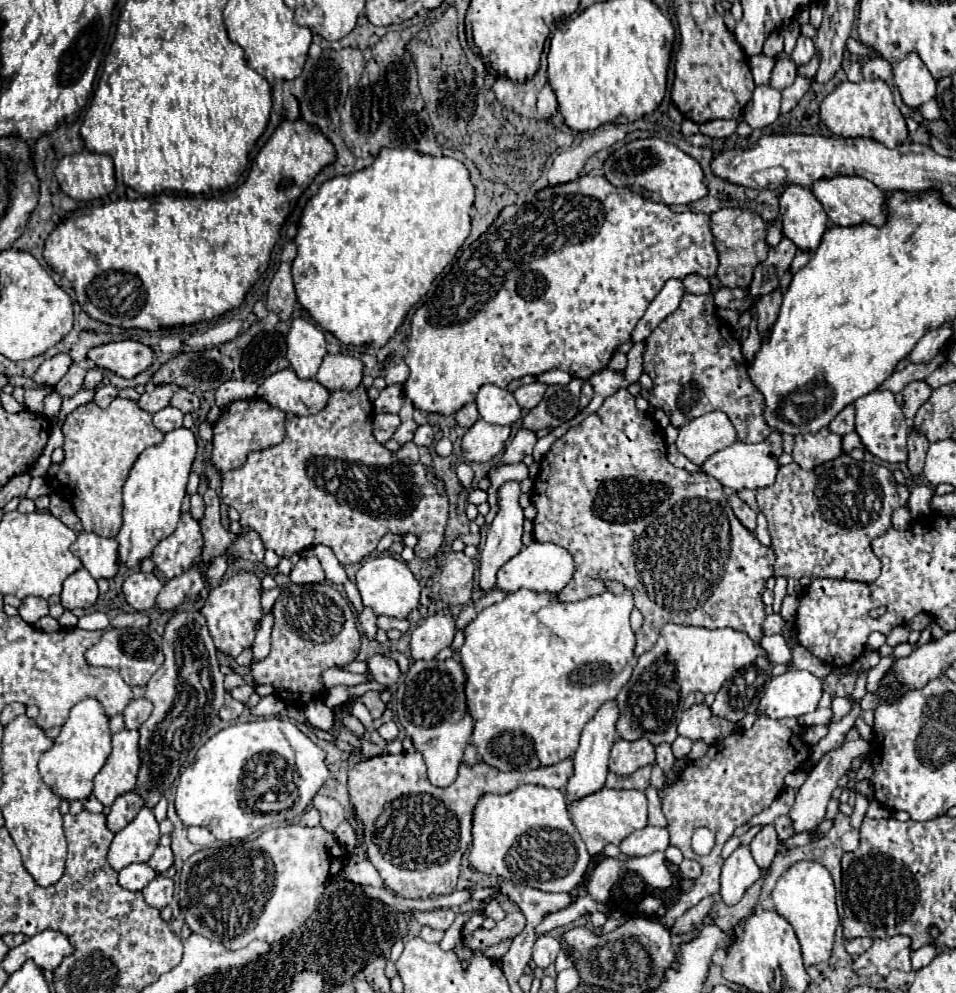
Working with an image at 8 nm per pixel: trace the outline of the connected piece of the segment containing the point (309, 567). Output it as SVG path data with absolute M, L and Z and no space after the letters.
M303 556L291 570L293 584L315 584L323 580L325 580L325 574L315 556Z

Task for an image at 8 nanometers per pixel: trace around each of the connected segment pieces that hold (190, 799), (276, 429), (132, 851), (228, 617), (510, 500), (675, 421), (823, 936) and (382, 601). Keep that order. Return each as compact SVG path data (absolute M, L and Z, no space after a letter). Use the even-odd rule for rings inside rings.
M261 718L245 724L231 724L211 736L195 754L195 760L185 768L175 792L175 812L185 826L203 826L217 840L243 840L263 826L281 824L301 816L311 804L311 798L325 784L329 776L325 752L313 744L293 722L279 718ZM263 752L275 752L293 771L292 782L297 786L298 798L290 808L278 813L257 812L255 806L243 804L247 762Z
M249 398L249 400L237 400L223 408L219 420L213 426L213 464L221 472L229 472L233 468L239 468L249 452L263 450L269 446L275 446L285 436L285 412L279 408L269 406L265 400Z
M143 808L121 832L115 834L107 860L113 870L121 870L133 862L147 862L159 846L159 824L149 808Z
M253 572L235 574L233 578L229 578L227 582L221 582L219 586L215 586L209 592L209 596L201 608L201 614L205 616L209 634L221 652L237 658L245 648L249 648L253 644L255 632L257 632L255 622L261 620L259 600L261 600L261 584Z
M505 482L497 490L499 510L497 510L497 516L495 516L493 524L487 530L487 540L485 540L485 546L481 550L481 580L479 580L479 584L481 584L481 590L483 592L493 590L497 570L523 548L523 544L521 544L521 534L523 534L523 508L519 506L519 496L521 496L519 482Z
M685 294L679 308L647 336L643 370L653 378L649 402L665 410L673 426L683 426L711 410L721 410L733 422L741 442L757 444L771 434L769 424L763 420L763 394L747 374L741 344L715 314L711 294Z
M797 862L793 864L773 888L773 910L783 916L795 930L797 940L801 944L801 952L805 967L818 965L831 956L835 930L839 926L837 906L835 906L835 888L833 878L825 866L819 862Z
M389 554L371 558L361 566L361 570L357 572L357 588L361 592L363 604L369 606L377 616L385 614L391 618L407 618L407 614L419 606L421 586L417 578L411 574L403 560L397 560Z

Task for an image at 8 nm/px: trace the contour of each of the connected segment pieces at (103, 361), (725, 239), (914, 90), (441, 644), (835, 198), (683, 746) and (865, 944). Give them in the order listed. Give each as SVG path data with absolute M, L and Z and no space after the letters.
M121 340L91 348L87 358L97 368L111 370L123 378L133 378L153 364L153 350L135 340Z
M721 208L719 212L711 214L711 232L715 238L715 250L719 254L719 270L717 276L723 286L747 286L751 282L753 270L759 262L767 258L769 244L765 242L767 224L755 212L741 210L741 208Z
M915 52L895 64L893 76L907 106L919 108L935 96L937 80L931 76L931 72L927 72L927 66L919 60Z
M449 610L429 616L411 636L413 660L433 660L443 648L451 646L455 636L455 616Z
M833 176L817 180L811 186L813 196L821 202L825 214L833 224L839 226L853 226L859 222L869 222L873 226L885 224L885 192L879 190L869 180L863 180L861 176Z
M677 738L671 746L673 746L673 754L675 754L675 758L681 758L681 756L687 756L689 752L691 752L691 740L687 740L687 738Z
M853 938L845 944L845 948L847 948L849 954L863 954L865 950L869 950L871 942L873 942L871 938Z

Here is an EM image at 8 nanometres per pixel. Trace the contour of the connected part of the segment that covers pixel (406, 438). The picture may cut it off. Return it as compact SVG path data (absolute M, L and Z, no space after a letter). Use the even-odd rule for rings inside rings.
M407 420L407 422L401 422L401 426L397 428L397 432L395 432L395 436L393 436L393 438L395 438L399 444L411 442L411 440L413 440L413 432L415 432L415 428L417 428L415 420Z

